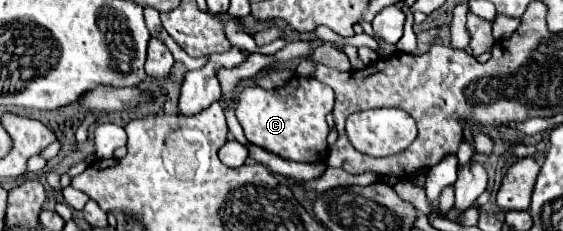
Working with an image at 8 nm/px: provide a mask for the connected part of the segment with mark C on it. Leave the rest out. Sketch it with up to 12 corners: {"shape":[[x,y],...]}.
{"shape":[[293,76],[247,86],[235,116],[251,144],[325,162],[333,90]]}

